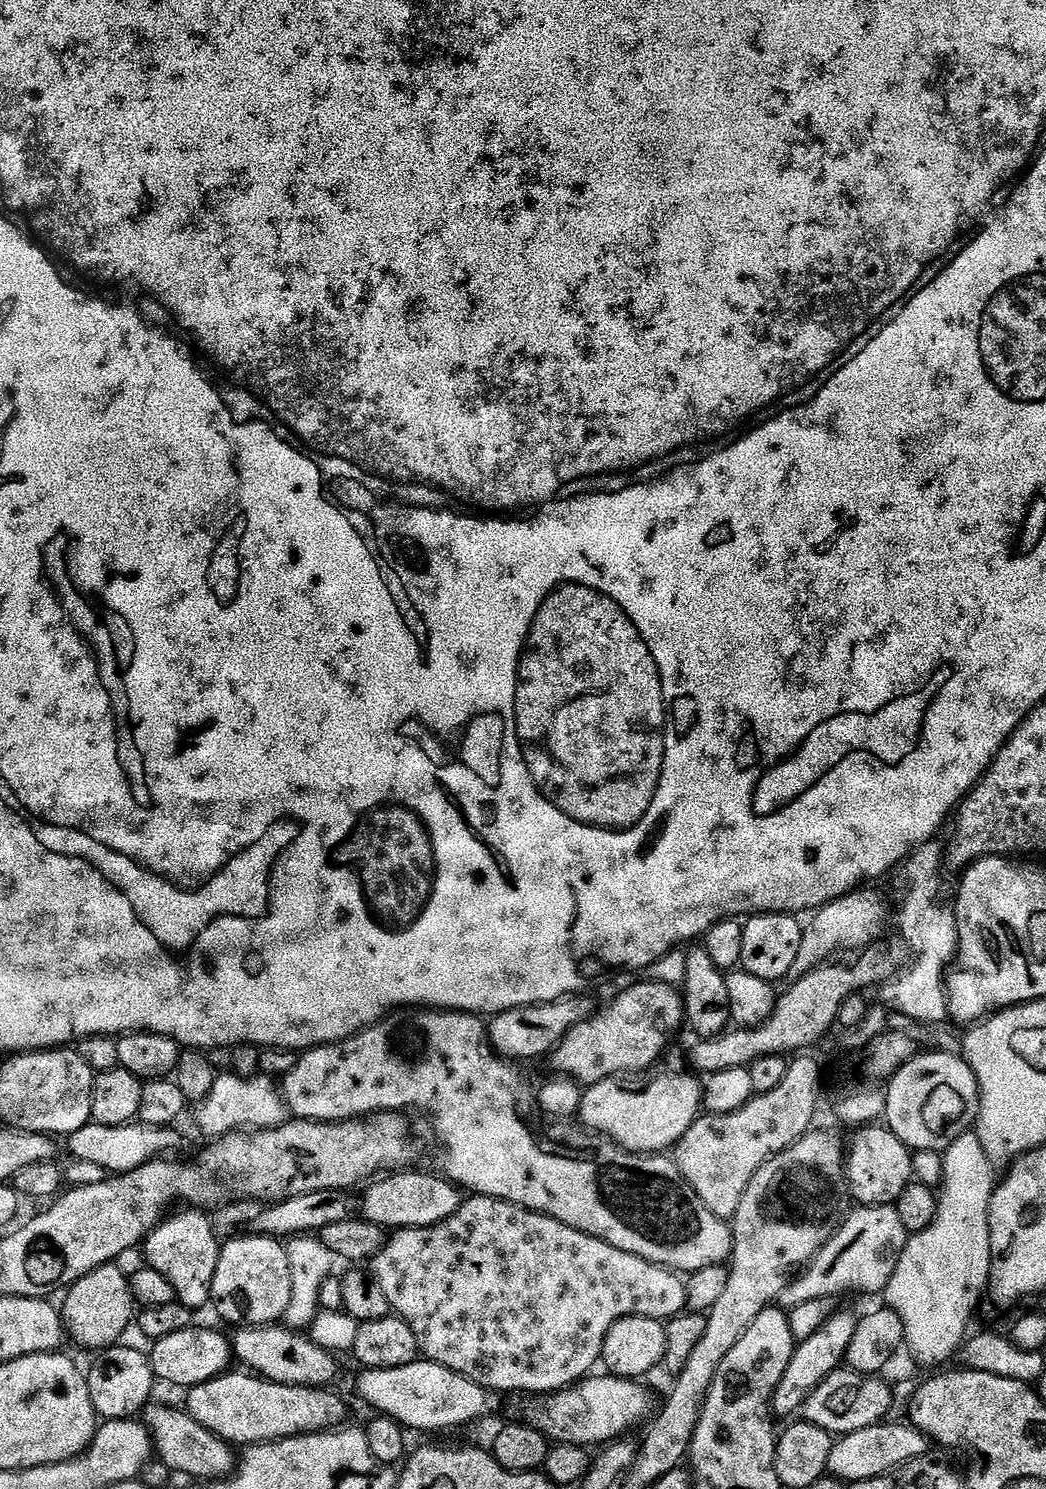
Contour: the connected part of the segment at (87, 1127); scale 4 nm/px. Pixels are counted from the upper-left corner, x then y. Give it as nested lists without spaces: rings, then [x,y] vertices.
[[[133,1122],[118,1126],[102,1126],[101,1124],[87,1123],[71,1136],[67,1137],[68,1148],[84,1164],[93,1164],[96,1168],[105,1168],[108,1174],[123,1174],[141,1168],[151,1160],[163,1157],[171,1148],[180,1144],[180,1136],[175,1127],[159,1124]]]

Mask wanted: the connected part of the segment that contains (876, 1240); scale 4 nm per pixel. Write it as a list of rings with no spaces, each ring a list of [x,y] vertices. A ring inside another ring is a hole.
[[[860,1206],[844,1220],[844,1225],[819,1245],[810,1261],[808,1273],[801,1280],[793,1279],[782,1300],[794,1306],[808,1306],[811,1300],[832,1296],[835,1292],[881,1293],[890,1273],[892,1247],[905,1239],[906,1231],[892,1206]],[[796,1280],[796,1281],[795,1281]],[[793,1283],[793,1284],[792,1284]],[[792,1286],[792,1289],[791,1289]]]

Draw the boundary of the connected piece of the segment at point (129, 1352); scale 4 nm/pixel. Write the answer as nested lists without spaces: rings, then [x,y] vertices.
[[[109,1346],[91,1353],[92,1361],[88,1365],[83,1365],[82,1379],[84,1381],[84,1391],[88,1397],[88,1403],[96,1412],[108,1422],[123,1421],[123,1416],[128,1416],[144,1399],[148,1396],[148,1391],[154,1385],[152,1367],[149,1359],[136,1348],[120,1348],[121,1346]]]

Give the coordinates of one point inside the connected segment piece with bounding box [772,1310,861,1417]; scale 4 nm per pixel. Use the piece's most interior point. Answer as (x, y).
(820, 1354)

